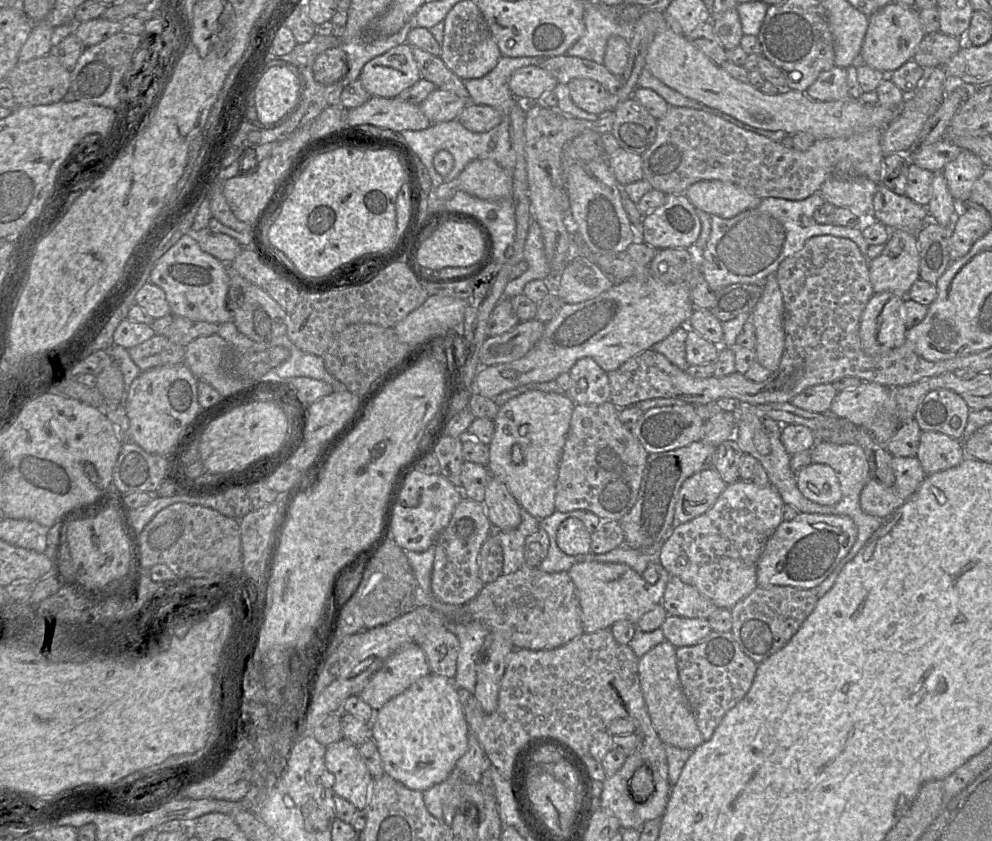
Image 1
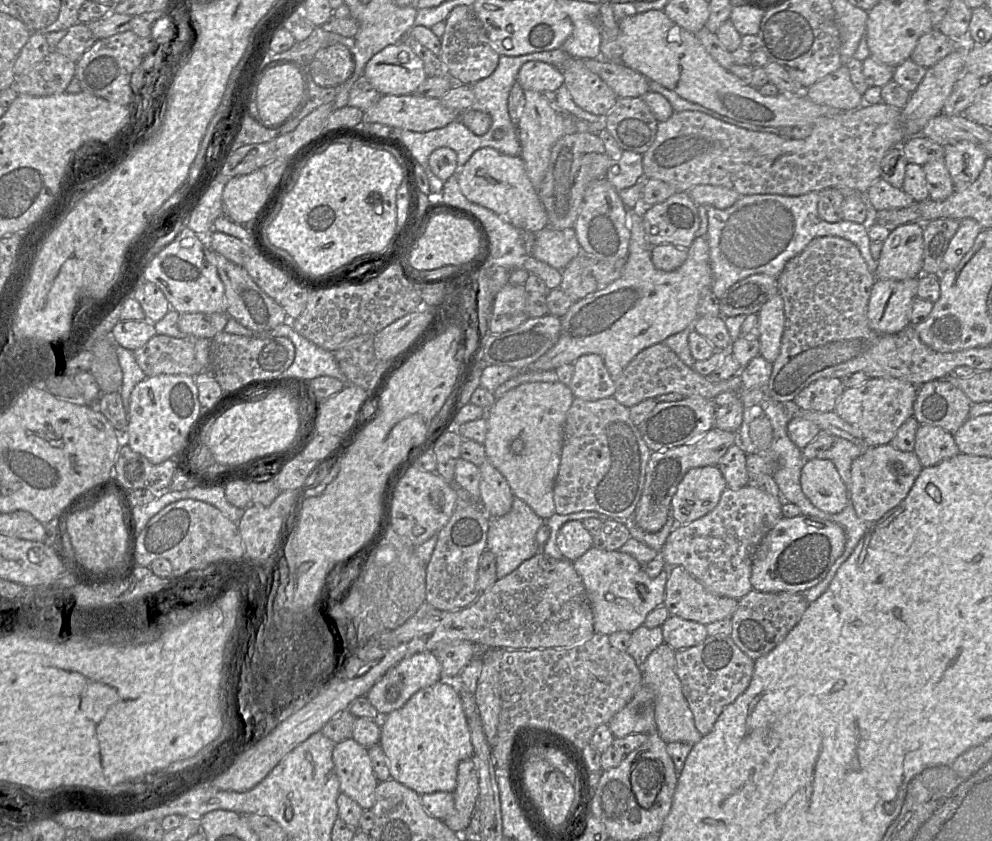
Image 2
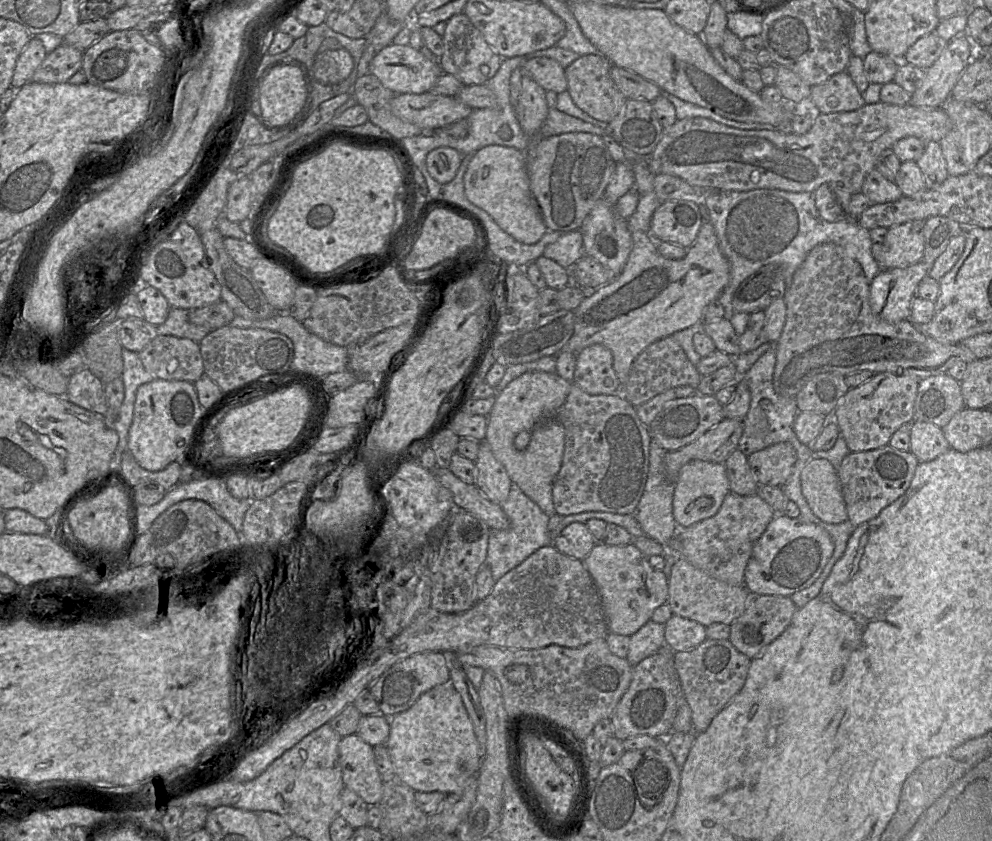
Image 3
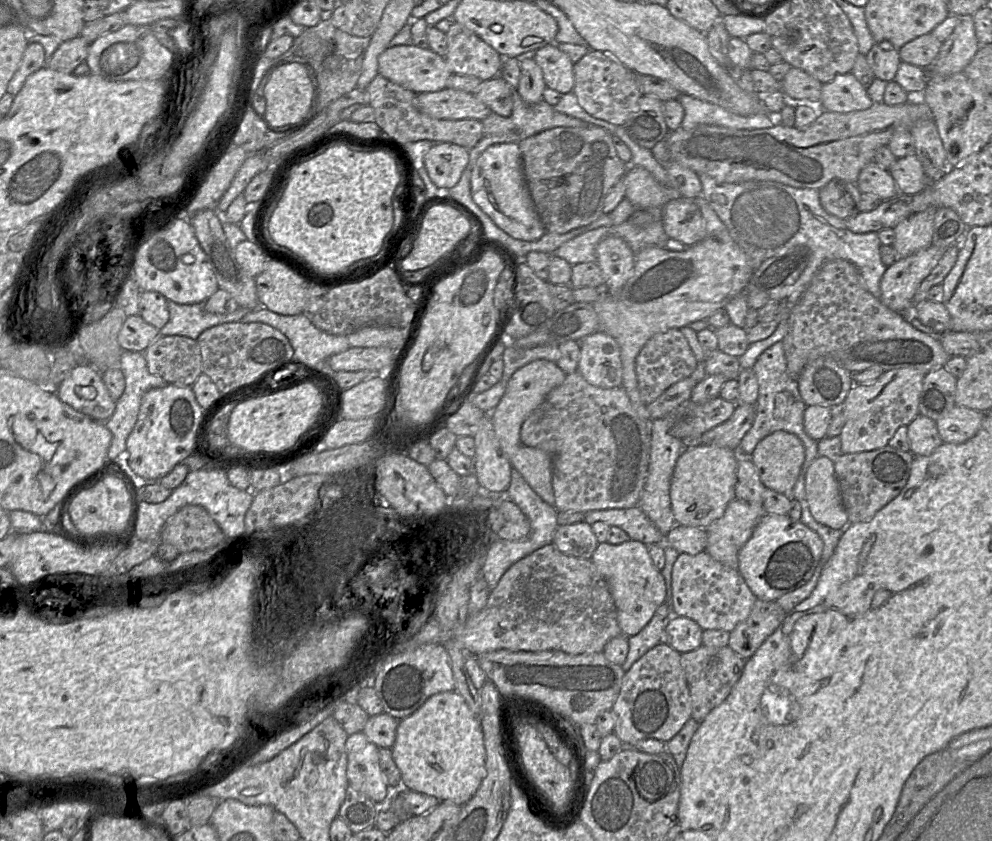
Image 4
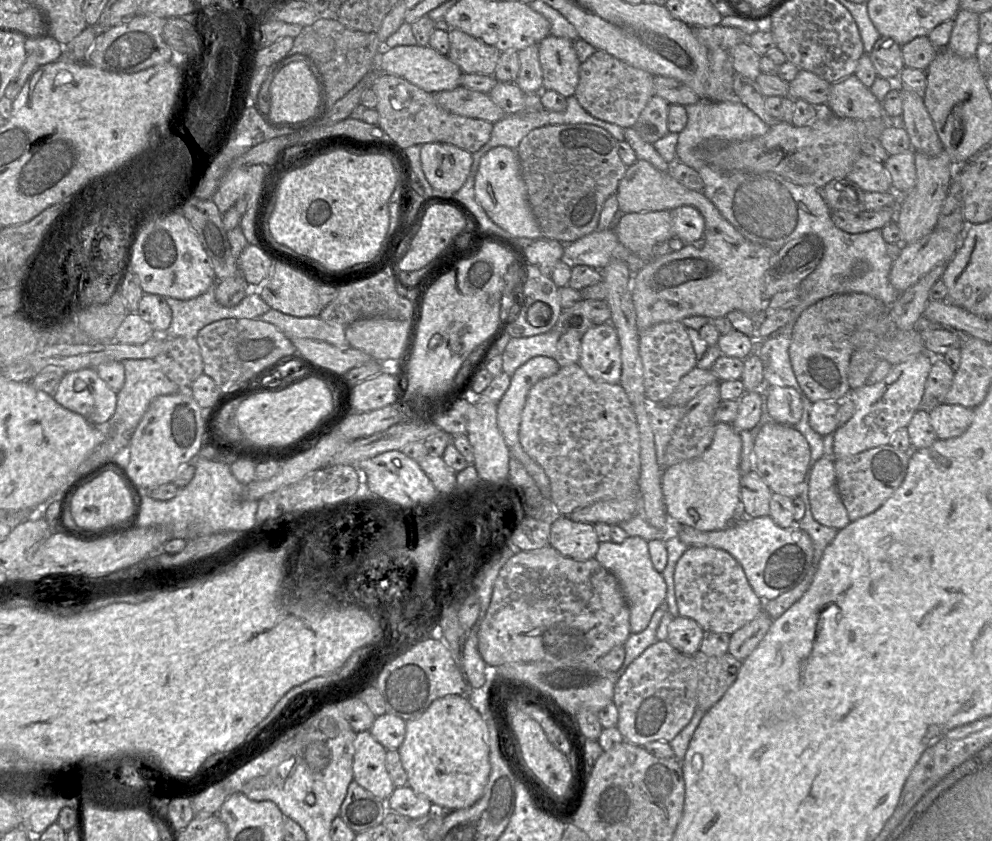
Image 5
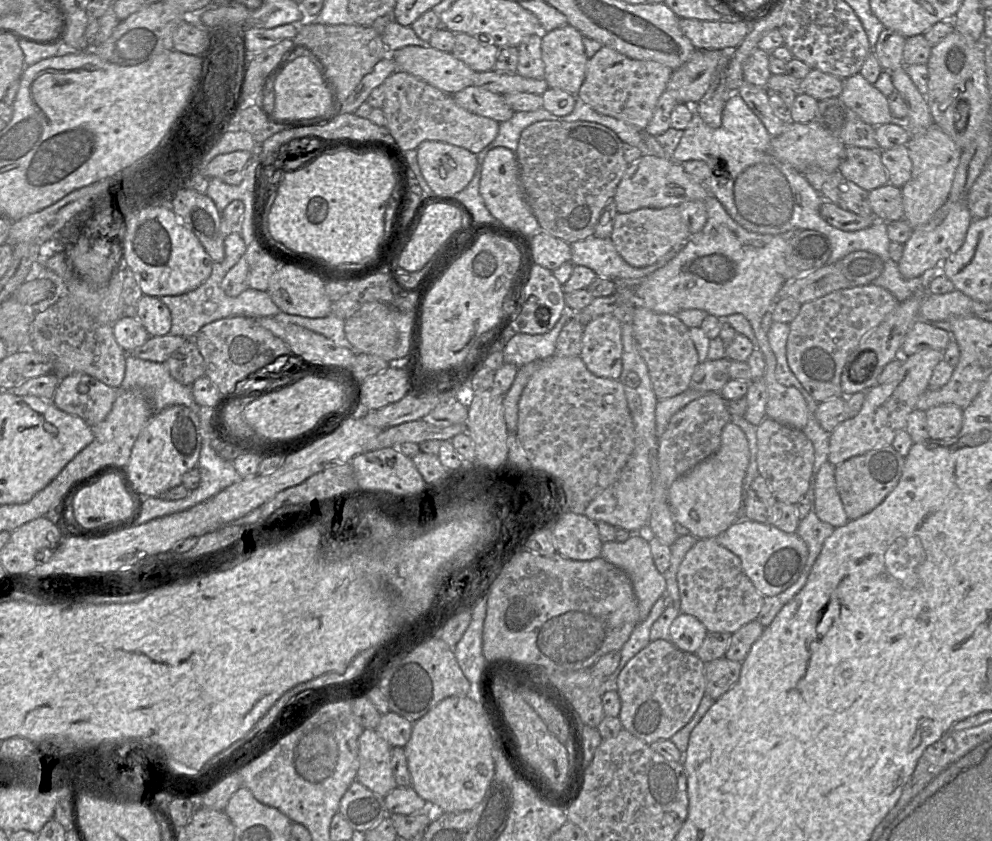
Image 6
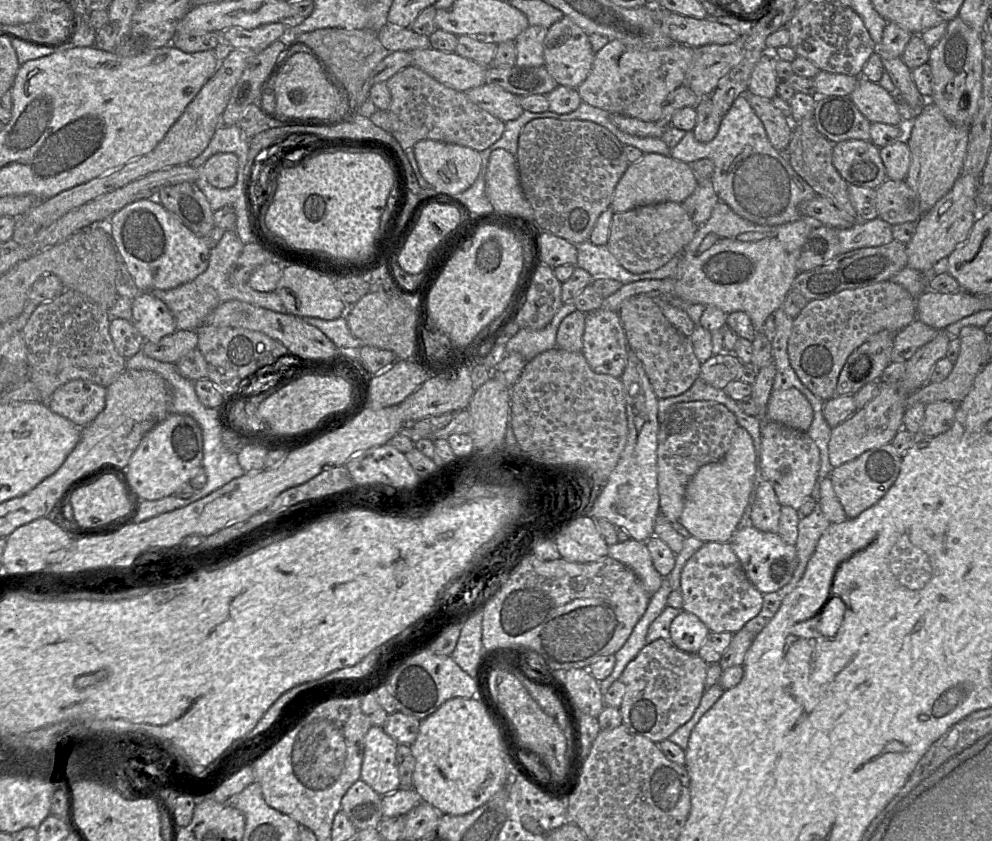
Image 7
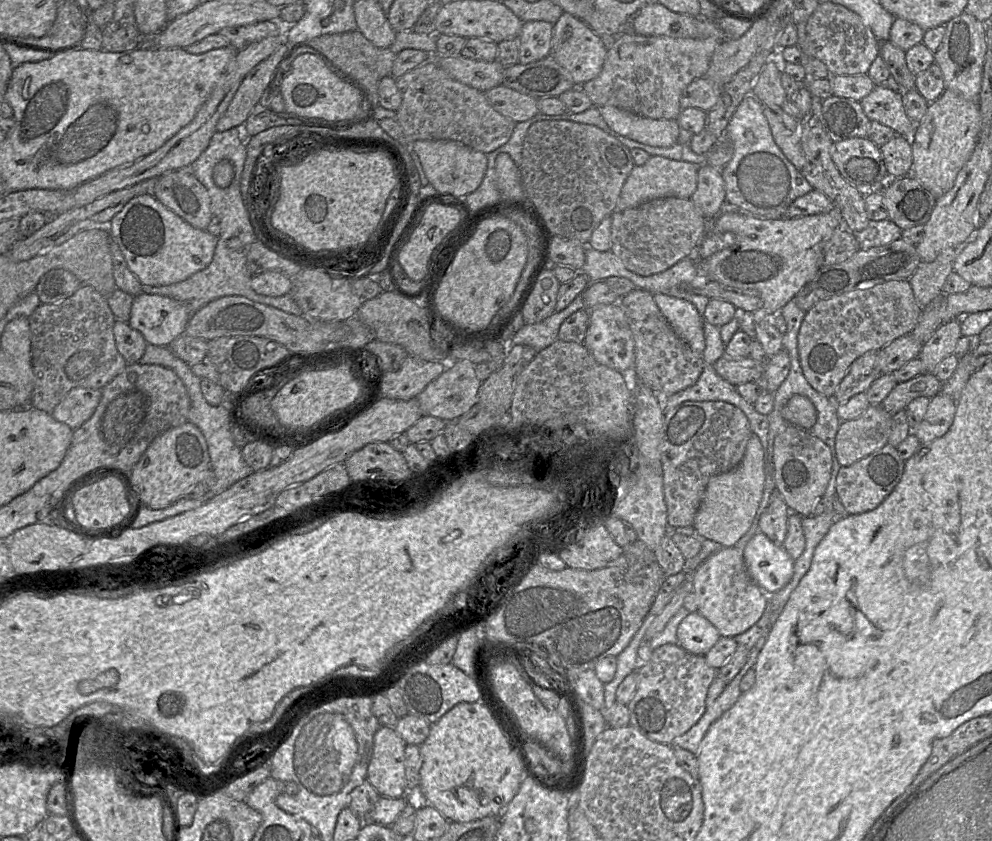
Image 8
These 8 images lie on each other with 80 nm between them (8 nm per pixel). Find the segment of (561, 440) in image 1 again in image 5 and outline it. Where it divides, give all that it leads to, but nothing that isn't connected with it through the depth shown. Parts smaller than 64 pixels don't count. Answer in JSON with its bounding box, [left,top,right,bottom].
[497,356,560,498]

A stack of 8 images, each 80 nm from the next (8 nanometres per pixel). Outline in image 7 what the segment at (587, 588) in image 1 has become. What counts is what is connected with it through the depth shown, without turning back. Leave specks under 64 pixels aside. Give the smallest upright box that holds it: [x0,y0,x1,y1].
[608,539,664,595]

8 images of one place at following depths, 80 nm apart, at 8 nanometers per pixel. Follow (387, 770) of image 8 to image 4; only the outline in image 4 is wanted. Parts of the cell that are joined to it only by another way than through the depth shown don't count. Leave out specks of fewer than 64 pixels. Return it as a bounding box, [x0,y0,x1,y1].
[347,732,393,805]

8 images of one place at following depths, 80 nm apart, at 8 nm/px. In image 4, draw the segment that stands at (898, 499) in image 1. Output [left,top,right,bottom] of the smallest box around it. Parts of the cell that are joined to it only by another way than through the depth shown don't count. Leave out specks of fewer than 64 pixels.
[834,444,913,523]

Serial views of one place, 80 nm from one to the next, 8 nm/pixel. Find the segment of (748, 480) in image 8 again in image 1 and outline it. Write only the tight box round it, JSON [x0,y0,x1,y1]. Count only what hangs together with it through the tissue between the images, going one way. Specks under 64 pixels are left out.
[674,468,726,523]

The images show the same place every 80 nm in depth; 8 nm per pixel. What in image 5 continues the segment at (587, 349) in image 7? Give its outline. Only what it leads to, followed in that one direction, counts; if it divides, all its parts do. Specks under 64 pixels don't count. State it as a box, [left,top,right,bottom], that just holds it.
[578,322,621,383]

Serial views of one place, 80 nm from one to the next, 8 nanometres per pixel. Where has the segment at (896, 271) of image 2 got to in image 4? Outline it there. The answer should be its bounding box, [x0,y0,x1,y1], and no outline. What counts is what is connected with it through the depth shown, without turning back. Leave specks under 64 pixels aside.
[893,207,937,261]

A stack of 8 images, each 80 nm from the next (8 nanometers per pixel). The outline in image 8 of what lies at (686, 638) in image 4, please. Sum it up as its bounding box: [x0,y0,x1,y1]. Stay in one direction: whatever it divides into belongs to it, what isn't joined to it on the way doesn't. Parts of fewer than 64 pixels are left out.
[677,612,719,655]

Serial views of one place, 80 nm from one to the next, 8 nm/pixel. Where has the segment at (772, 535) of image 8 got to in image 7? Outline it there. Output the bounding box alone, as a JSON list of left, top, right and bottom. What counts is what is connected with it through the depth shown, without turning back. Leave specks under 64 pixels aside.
[750,479,782,533]

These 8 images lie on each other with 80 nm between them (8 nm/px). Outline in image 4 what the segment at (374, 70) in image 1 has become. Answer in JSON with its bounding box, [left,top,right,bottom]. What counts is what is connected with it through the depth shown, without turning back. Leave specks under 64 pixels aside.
[378,46,452,94]

